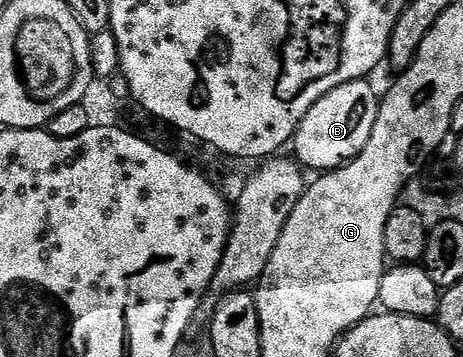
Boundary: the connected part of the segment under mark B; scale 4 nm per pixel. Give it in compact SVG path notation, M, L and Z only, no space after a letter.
M370 79L354 80L345 86L337 86L329 94L325 94L325 98L321 98L309 110L309 114L305 114L305 118L299 123L299 128L295 131L293 141L294 159L298 161L304 169L319 168L315 170L330 170L339 168L342 164L348 164L355 155L363 149L365 142L369 142L369 134L373 134L373 122L377 122L377 114L379 113L380 97L375 96L375 92L371 89Z

